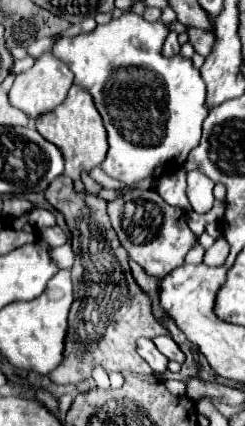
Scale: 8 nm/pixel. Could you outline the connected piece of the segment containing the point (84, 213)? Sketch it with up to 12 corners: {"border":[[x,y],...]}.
{"border":[[61,174],[45,190],[69,226],[75,300],[53,384],[95,366],[151,374],[153,316],[107,202]]}

